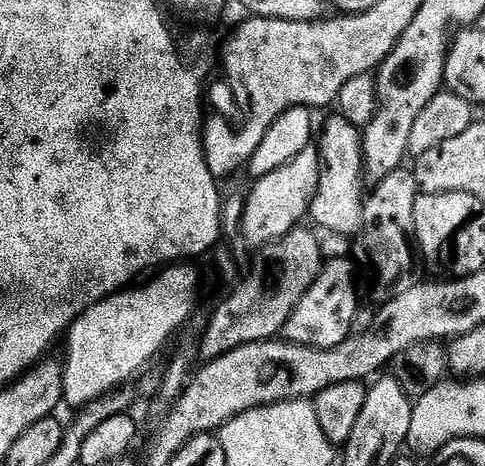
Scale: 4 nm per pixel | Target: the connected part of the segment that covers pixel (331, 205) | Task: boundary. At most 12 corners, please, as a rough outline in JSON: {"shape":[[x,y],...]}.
{"shape":[[333,113],[319,132],[310,219],[359,236],[366,179],[361,128]]}

